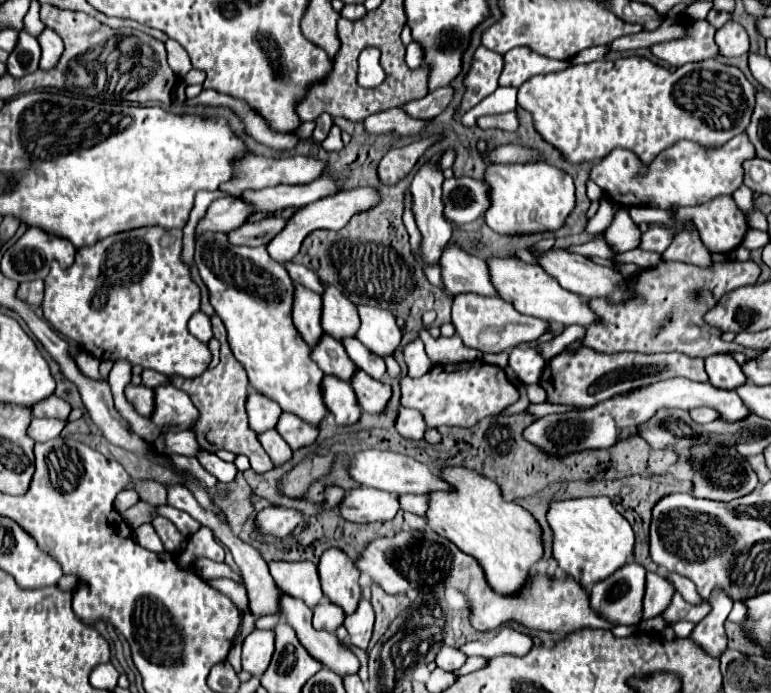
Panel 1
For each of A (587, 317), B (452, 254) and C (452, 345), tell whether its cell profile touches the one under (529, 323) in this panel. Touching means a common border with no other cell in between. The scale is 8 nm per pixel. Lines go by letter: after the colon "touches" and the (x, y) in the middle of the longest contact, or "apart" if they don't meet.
A: touches (522, 312)
B: touches (476, 293)
C: touches (467, 345)

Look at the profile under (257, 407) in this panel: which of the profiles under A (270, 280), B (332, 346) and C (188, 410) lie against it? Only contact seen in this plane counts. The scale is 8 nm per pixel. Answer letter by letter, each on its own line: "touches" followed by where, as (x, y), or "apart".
A: touches (267, 396)
B: apart
C: apart

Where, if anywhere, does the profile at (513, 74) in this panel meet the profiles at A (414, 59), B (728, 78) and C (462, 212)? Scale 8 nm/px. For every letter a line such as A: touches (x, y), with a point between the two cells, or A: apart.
A: apart
B: touches (545, 73)
C: apart

